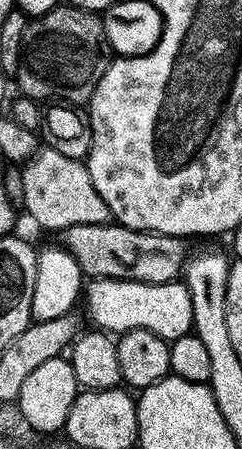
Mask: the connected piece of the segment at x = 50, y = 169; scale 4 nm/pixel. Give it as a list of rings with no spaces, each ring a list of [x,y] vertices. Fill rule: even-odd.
[[[41,146],[25,161],[21,168],[23,180],[24,211],[41,228],[62,230],[84,223],[108,224],[111,217],[107,202],[99,198],[95,182],[91,182],[88,167],[75,158],[66,158],[59,150]]]

